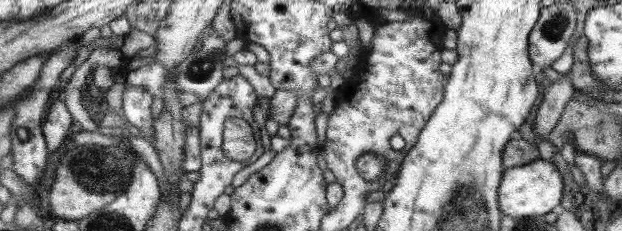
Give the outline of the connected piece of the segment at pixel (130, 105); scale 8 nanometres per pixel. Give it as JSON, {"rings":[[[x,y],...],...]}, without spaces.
{"rings":[[[125,82],[122,97],[125,117],[147,141],[154,139],[154,119],[151,113],[153,98],[154,96],[149,91],[145,91],[145,87]]]}

